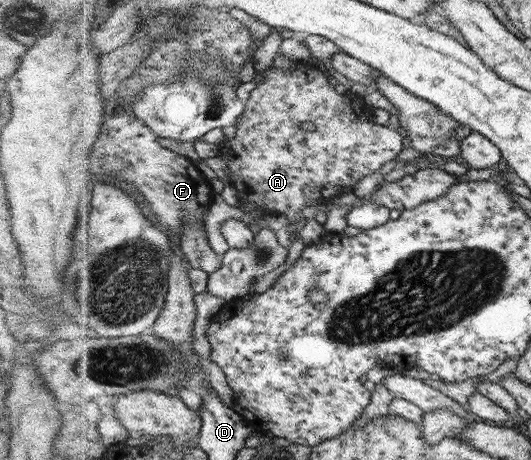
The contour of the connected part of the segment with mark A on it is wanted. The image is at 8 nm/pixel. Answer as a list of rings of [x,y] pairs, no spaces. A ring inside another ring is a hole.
[[[310,60],[294,63],[293,67],[287,71],[281,71],[281,69],[271,67],[267,72],[267,79],[265,79],[261,85],[257,86],[252,91],[251,95],[251,98],[247,102],[247,110],[240,117],[237,125],[237,136],[231,140],[230,144],[220,148],[219,156],[225,158],[232,171],[232,177],[227,183],[238,190],[241,201],[252,202],[261,208],[264,208],[265,212],[285,216],[291,223],[299,222],[299,220],[303,218],[301,215],[303,208],[309,208],[309,206],[314,206],[314,204],[318,204],[319,206],[321,203],[333,200],[337,195],[344,196],[353,192],[354,186],[359,184],[359,181],[362,178],[378,171],[379,168],[385,166],[387,162],[395,160],[407,143],[407,138],[400,130],[394,130],[388,125],[374,122],[374,119],[372,118],[373,107],[365,103],[363,98],[350,92],[343,96],[337,94],[333,85],[327,82],[327,76],[325,76],[325,73],[323,73],[322,70],[319,70],[317,65]],[[303,122],[312,122],[316,126],[315,131],[307,132],[307,130],[304,130],[301,127]]]

